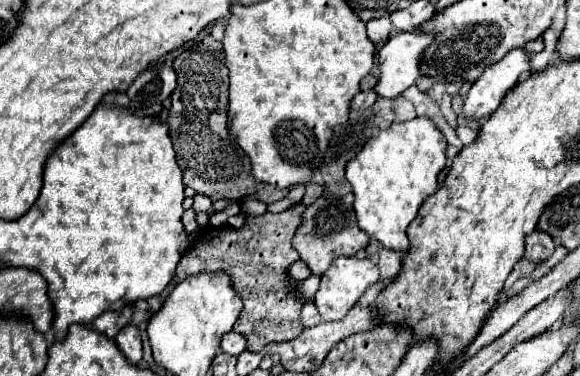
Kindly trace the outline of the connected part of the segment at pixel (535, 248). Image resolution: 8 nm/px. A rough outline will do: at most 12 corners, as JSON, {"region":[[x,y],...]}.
{"region":[[547,233],[525,237],[523,259],[541,263],[555,243]]}

